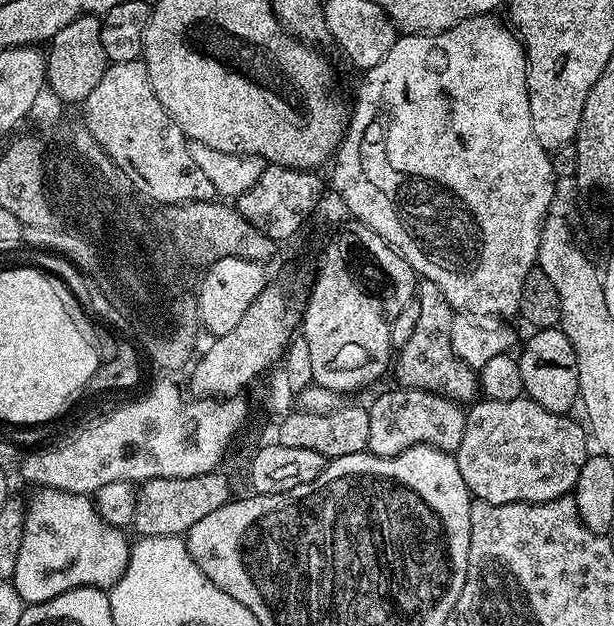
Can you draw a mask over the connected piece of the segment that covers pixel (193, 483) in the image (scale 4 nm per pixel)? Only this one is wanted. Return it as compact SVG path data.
M213 470L206 474L198 474L190 478L154 478L143 481L139 485L134 506L133 529L146 536L179 536L183 537L194 526L194 522L202 522L206 514L214 514L223 504L228 503L228 480Z

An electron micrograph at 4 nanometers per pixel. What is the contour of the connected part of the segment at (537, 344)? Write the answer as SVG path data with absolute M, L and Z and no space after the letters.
M559 327L541 328L531 334L533 336L525 342L524 349L518 352L527 399L538 402L538 406L551 412L571 413L571 408L578 404L580 383L578 362L574 346L570 346L570 338L566 338L566 334Z

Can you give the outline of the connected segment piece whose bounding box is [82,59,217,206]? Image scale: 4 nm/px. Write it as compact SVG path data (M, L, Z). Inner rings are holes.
M143 59L109 63L102 80L82 101L82 106L88 112L90 134L98 146L106 155L112 153L114 164L124 165L137 180L147 181L146 188L152 196L174 200L179 206L207 204L217 199L214 185L190 158L188 137L170 118L162 102L158 102Z

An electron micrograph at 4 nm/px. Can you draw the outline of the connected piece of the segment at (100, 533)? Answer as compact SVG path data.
M40 490L35 493L36 502L30 504L26 510L24 537L22 538L22 550L18 550L18 566L14 566L14 574L10 583L16 587L18 594L23 598L25 605L45 604L47 600L53 600L63 592L69 592L72 588L98 588L110 590L122 578L122 574L128 565L128 554L130 551L130 540L124 537L125 533L119 528L114 528L105 523L103 518L96 513L93 501L87 495L79 492L54 492L51 490Z

